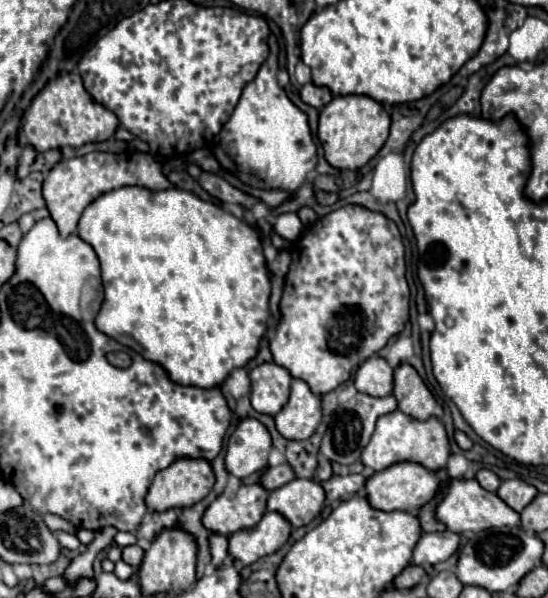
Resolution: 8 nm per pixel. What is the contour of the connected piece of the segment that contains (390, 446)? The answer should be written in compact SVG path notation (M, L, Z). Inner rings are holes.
M397 409L393 413L379 417L375 433L373 433L369 445L361 453L361 461L365 467L369 467L373 471L383 471L387 467L391 467L395 463L403 463L403 461L419 463L429 471L445 471L449 455L451 455L449 439L447 439L443 423L437 417L419 421Z

